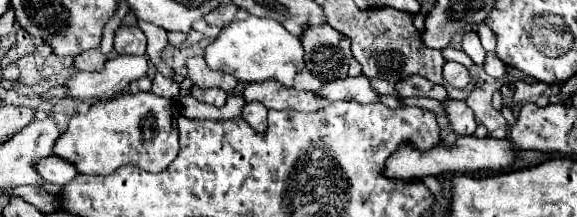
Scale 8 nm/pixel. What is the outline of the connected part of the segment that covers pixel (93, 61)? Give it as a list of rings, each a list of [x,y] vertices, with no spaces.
[[[95,48],[95,50],[87,50],[81,56],[77,56],[75,58],[75,68],[89,70],[89,72],[101,72],[105,62],[107,62],[107,56],[101,54],[99,48]]]

